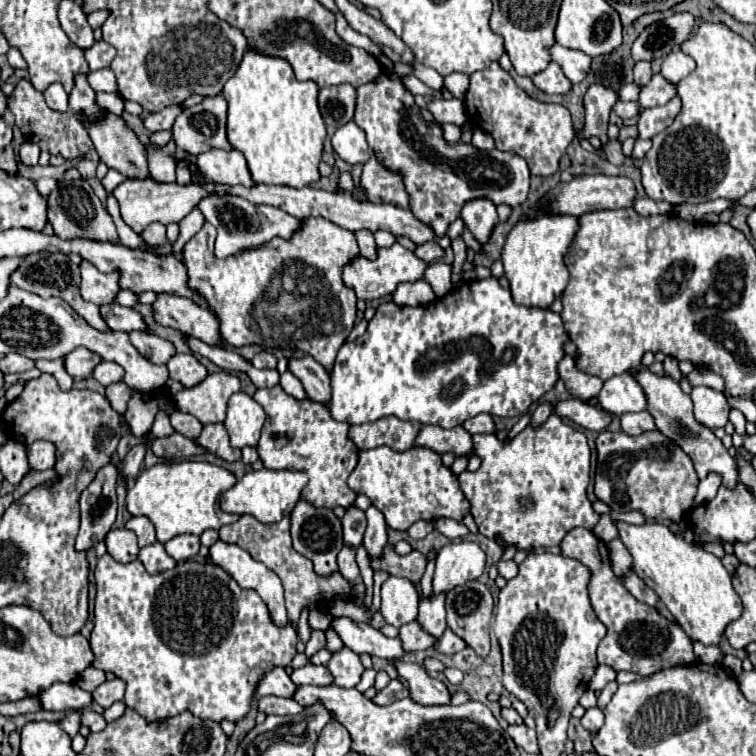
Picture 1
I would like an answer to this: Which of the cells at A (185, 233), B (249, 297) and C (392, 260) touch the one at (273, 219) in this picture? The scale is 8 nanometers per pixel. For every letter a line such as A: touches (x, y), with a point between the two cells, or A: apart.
A: touches (201, 212)
B: touches (248, 248)
C: apart

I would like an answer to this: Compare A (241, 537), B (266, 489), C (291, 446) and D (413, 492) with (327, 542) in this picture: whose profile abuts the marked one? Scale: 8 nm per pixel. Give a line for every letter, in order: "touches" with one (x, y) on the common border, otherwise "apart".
A: touches (305, 555)
B: touches (294, 506)
C: touches (315, 505)
D: apart

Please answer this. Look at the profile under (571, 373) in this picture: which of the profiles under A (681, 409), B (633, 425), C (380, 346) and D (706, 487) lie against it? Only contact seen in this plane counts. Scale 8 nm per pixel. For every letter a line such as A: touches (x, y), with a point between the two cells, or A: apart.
A: apart
B: apart
C: touches (558, 364)
D: apart

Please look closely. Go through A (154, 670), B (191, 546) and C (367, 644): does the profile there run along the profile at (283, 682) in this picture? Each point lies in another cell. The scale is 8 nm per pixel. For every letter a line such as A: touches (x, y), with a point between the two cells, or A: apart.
A: touches (264, 675)
B: apart
C: apart

